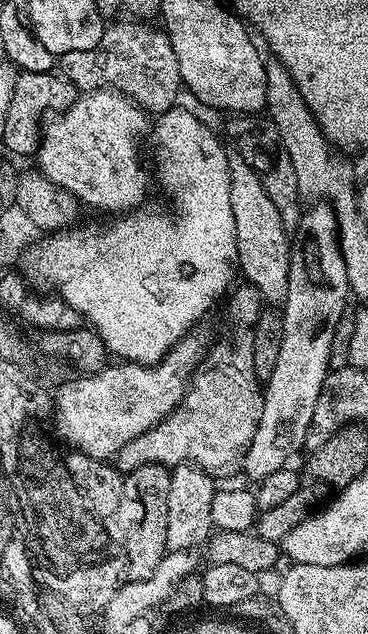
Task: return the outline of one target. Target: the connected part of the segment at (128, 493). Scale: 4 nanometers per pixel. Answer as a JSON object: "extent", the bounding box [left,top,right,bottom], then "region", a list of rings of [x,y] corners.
{"extent":[119,465,171,581],"region":[[[140,465],[124,474],[123,499],[119,515],[125,526],[125,572],[128,580],[138,581],[155,575],[167,552],[167,491],[171,472],[163,465]]]}

